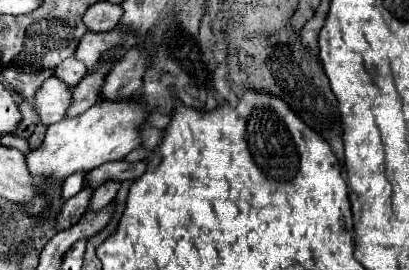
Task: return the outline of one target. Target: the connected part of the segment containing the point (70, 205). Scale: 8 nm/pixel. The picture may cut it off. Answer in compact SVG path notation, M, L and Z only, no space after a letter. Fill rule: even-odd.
M82 190L82 192L78 192L76 196L72 196L72 198L64 204L62 212L58 214L56 230L66 230L66 228L74 226L74 224L84 216L84 212L88 210L90 198L92 198L92 190Z

